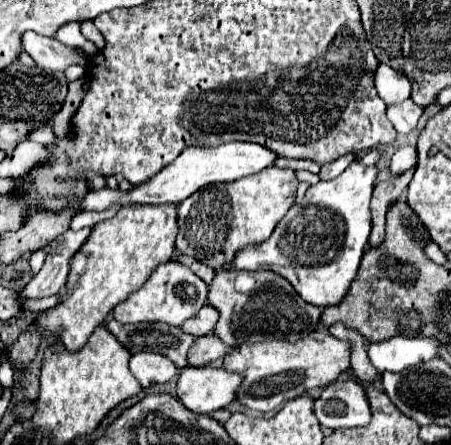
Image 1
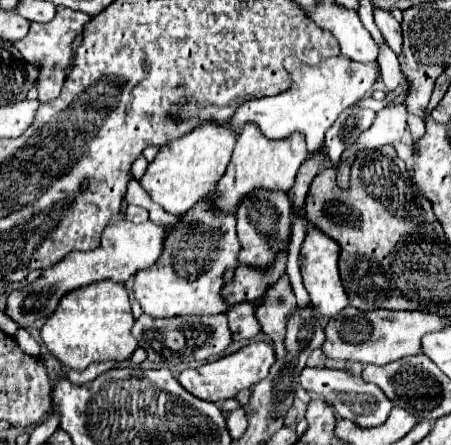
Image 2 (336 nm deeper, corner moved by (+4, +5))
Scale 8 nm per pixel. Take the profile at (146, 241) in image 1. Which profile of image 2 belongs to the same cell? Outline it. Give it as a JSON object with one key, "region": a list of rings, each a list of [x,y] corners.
{"region":[[[206,123],[192,129],[192,133],[186,133],[184,137],[174,139],[160,149],[160,153],[140,179],[140,185],[150,193],[152,201],[162,205],[168,213],[186,213],[196,201],[216,189],[230,161],[236,135],[238,133],[230,129],[228,123]]]}

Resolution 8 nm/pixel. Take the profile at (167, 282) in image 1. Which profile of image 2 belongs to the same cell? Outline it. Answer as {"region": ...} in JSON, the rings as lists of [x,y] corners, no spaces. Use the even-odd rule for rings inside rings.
{"region":[[[212,193],[200,199],[190,213],[184,213],[176,225],[164,227],[168,237],[164,253],[152,269],[142,269],[134,277],[134,297],[142,311],[152,317],[202,317],[226,313],[230,305],[222,297],[224,271],[236,269],[240,241],[236,237],[236,215],[220,217],[212,213]],[[148,297],[152,299],[148,305]]]}

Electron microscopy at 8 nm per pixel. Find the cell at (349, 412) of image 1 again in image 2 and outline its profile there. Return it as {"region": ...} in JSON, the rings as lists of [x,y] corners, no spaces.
{"region":[[[306,367],[300,375],[300,385],[306,391],[316,393],[324,401],[328,401],[340,417],[350,419],[350,421],[358,423],[360,427],[378,427],[378,425],[382,425],[388,419],[388,413],[394,407],[394,403],[382,393],[380,387],[376,387],[372,383],[364,383],[360,377],[352,377],[352,375],[348,375],[344,371],[338,371],[338,369]]]}

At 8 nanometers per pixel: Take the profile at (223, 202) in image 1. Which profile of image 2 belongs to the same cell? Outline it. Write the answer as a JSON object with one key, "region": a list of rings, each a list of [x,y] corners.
{"region":[[[246,125],[238,135],[228,169],[216,187],[216,193],[218,193],[216,211],[218,213],[236,211],[242,197],[246,193],[252,193],[254,189],[270,189],[270,191],[282,189],[282,191],[290,193],[296,171],[306,157],[308,157],[308,149],[306,149],[306,141],[304,141],[304,137],[300,137],[300,133],[294,133],[292,137],[286,137],[280,141],[268,141],[268,137],[264,137],[260,133],[260,129],[256,129],[256,125]]]}

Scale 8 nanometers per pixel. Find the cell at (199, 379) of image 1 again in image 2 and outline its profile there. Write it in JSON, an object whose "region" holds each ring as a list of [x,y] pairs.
{"region":[[[254,341],[246,347],[242,347],[240,351],[222,357],[218,361],[200,365],[196,369],[186,369],[178,375],[180,385],[184,385],[184,389],[188,389],[194,397],[200,397],[204,401],[212,401],[212,403],[222,403],[230,397],[236,397],[236,393],[240,393],[242,389],[250,389],[254,387],[258,381],[262,381],[270,367],[276,361],[276,353],[274,353],[274,345],[268,341]]]}

